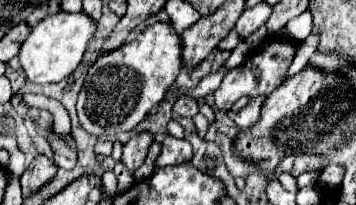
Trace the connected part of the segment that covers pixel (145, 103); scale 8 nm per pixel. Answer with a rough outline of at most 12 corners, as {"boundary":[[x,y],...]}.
{"boundary":[[146,27],[78,97],[92,135],[132,131],[176,81],[180,37]]}

